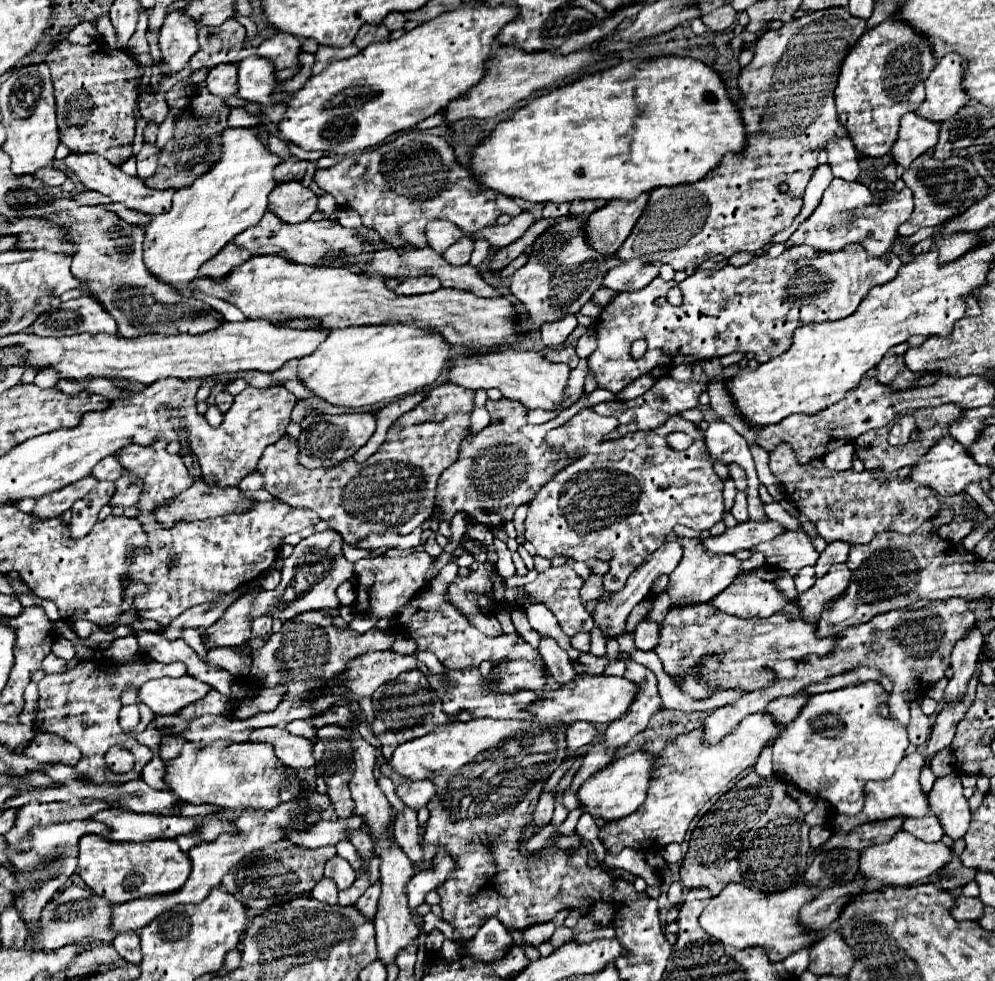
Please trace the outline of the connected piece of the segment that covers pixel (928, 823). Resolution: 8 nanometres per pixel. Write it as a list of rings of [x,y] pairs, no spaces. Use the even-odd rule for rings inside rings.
[[[927,815],[923,819],[911,819],[911,821],[903,821],[903,829],[915,837],[919,837],[921,841],[933,843],[939,841],[943,837],[943,827],[939,823],[939,819],[935,815]]]

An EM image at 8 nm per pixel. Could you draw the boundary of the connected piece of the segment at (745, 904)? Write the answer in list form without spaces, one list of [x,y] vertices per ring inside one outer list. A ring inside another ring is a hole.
[[[729,883],[719,895],[711,897],[707,909],[699,917],[699,925],[715,939],[733,947],[759,945],[771,961],[783,961],[789,953],[809,947],[815,941],[813,933],[805,933],[797,923],[799,909],[813,899],[813,887],[793,885],[791,889],[777,893],[753,891],[739,883]]]

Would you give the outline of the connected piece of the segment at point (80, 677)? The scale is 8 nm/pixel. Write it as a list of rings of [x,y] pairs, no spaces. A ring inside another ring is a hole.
[[[137,659],[123,665],[111,665],[109,669],[103,669],[103,665],[95,661],[81,661],[75,669],[65,671],[61,675],[45,675],[39,683],[39,709],[35,719],[37,731],[47,731],[53,735],[59,735],[67,739],[69,743],[77,745],[83,753],[83,759],[73,767],[79,775],[85,775],[93,783],[127,783],[131,779],[137,779],[143,771],[143,767],[151,761],[153,751],[141,743],[137,743],[131,737],[123,735],[123,729],[119,727],[119,709],[121,695],[125,689],[133,687],[139,689],[145,681],[153,677],[165,677],[165,675],[185,675],[187,667],[183,663],[153,663],[153,659]],[[119,745],[123,749],[129,749],[135,755],[135,767],[129,773],[117,775],[107,769],[103,755],[113,747]]]

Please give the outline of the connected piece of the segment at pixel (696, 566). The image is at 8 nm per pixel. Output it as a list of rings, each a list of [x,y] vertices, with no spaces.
[[[681,539],[683,545],[683,559],[677,565],[677,569],[669,575],[669,587],[667,595],[671,597],[671,609],[683,609],[683,607],[695,607],[701,603],[709,603],[713,597],[717,597],[725,587],[729,587],[737,573],[741,561],[735,555],[707,555],[703,549],[699,549],[697,539]]]

